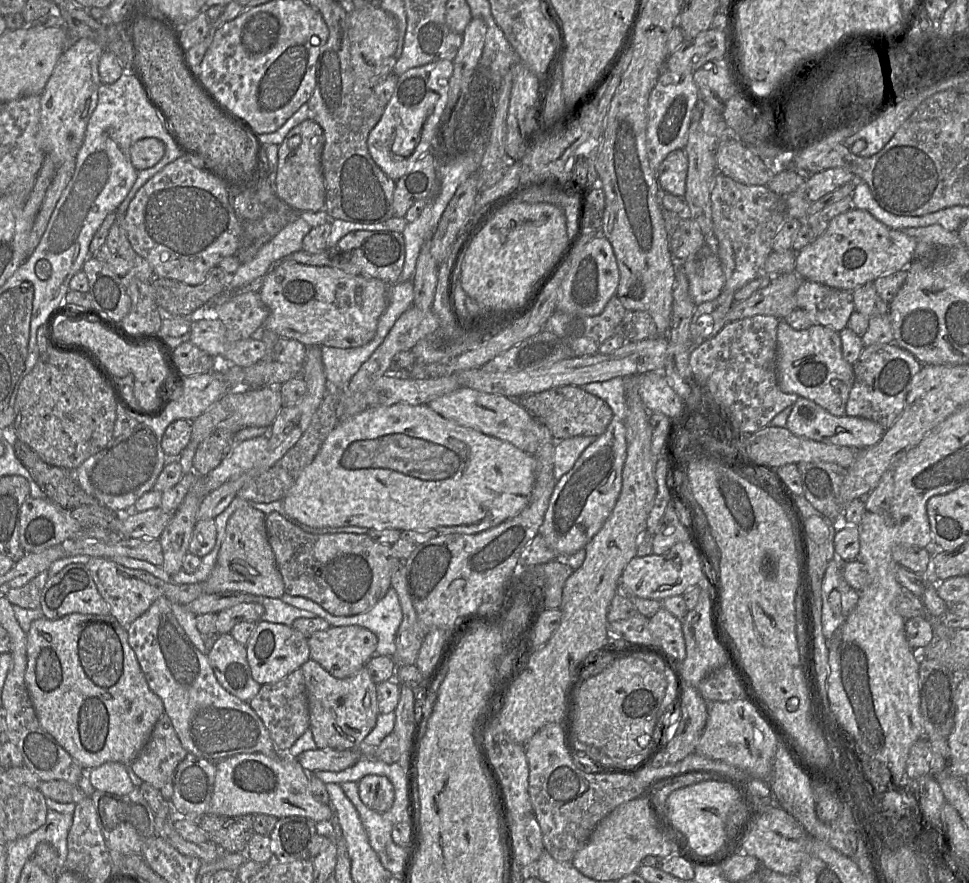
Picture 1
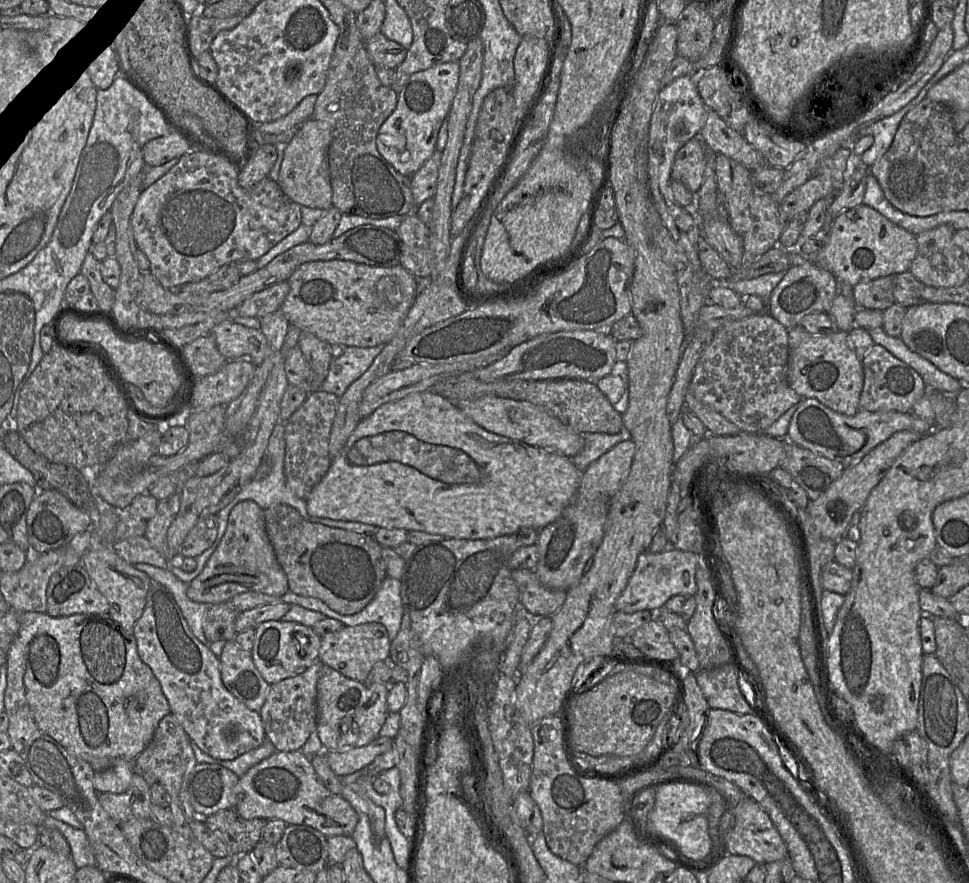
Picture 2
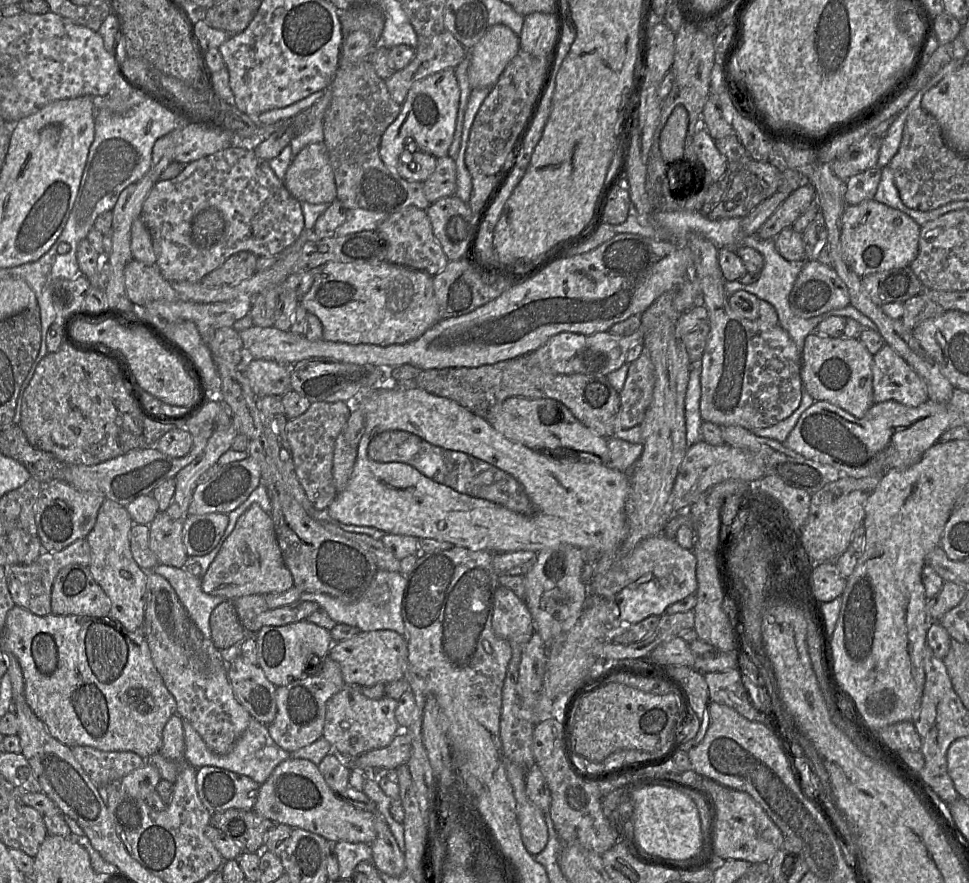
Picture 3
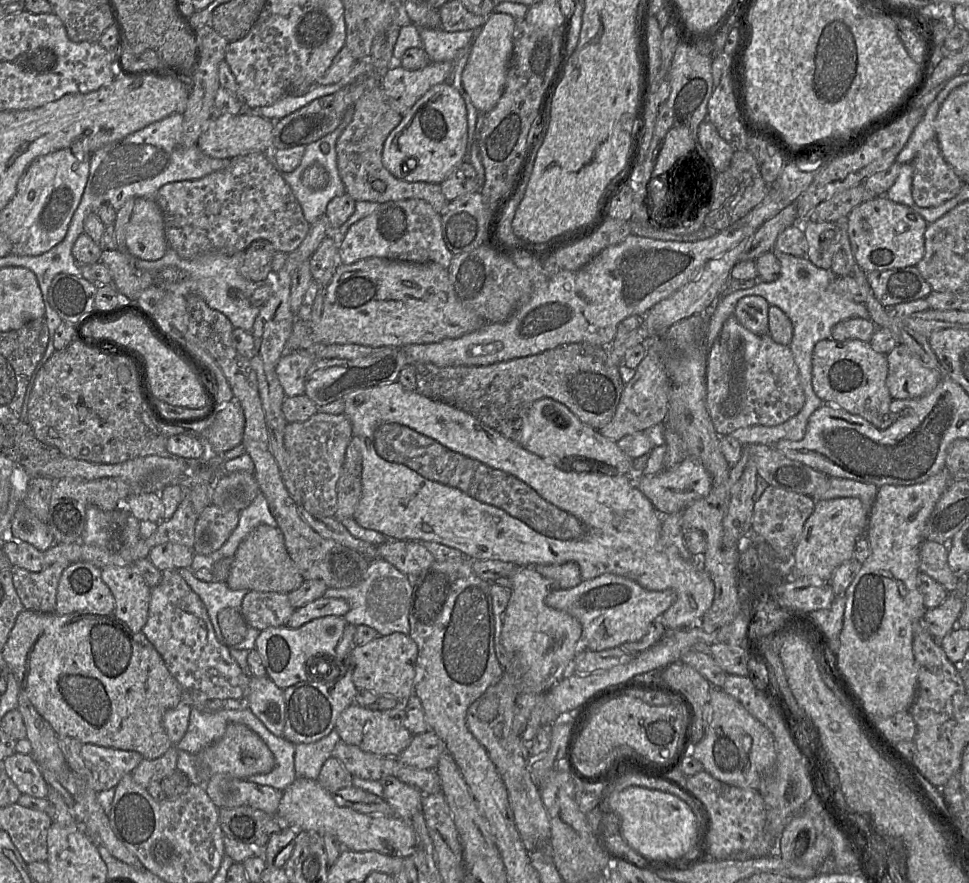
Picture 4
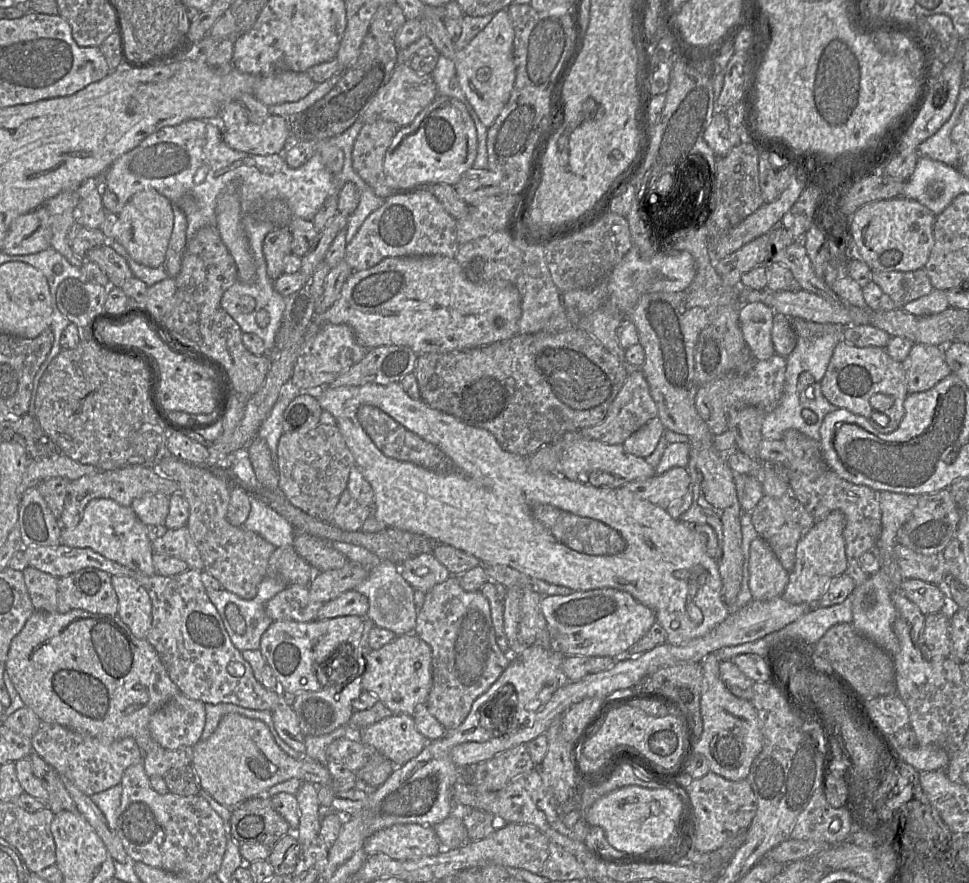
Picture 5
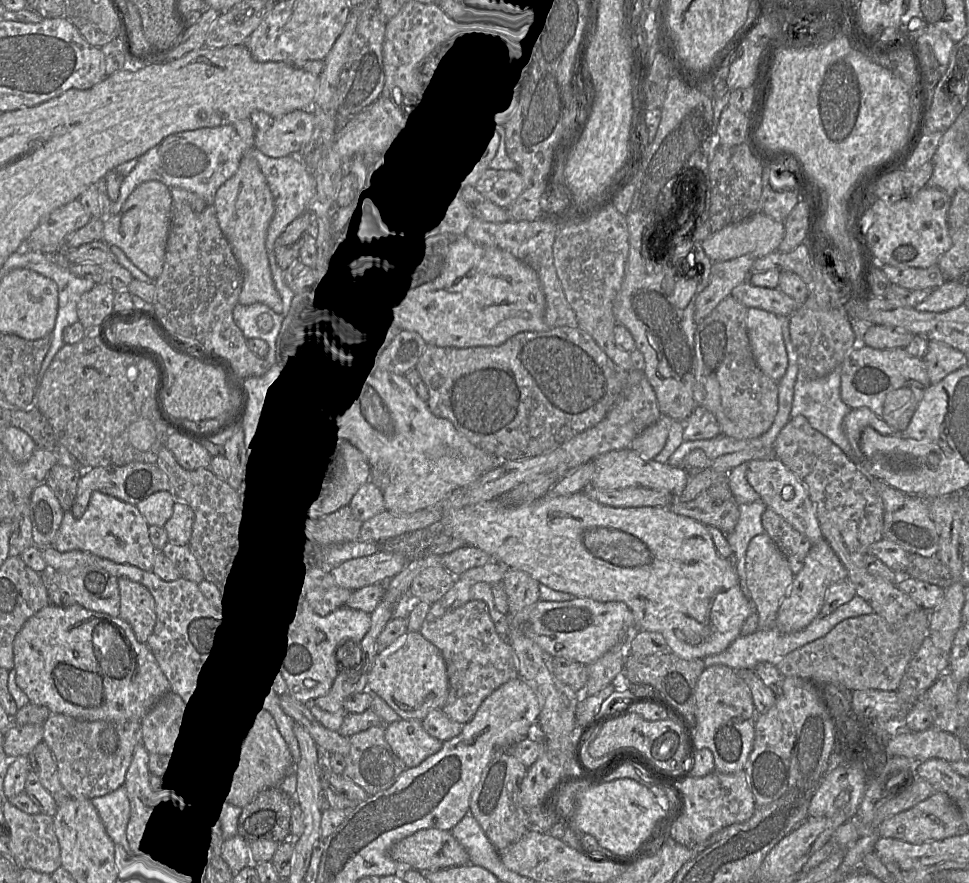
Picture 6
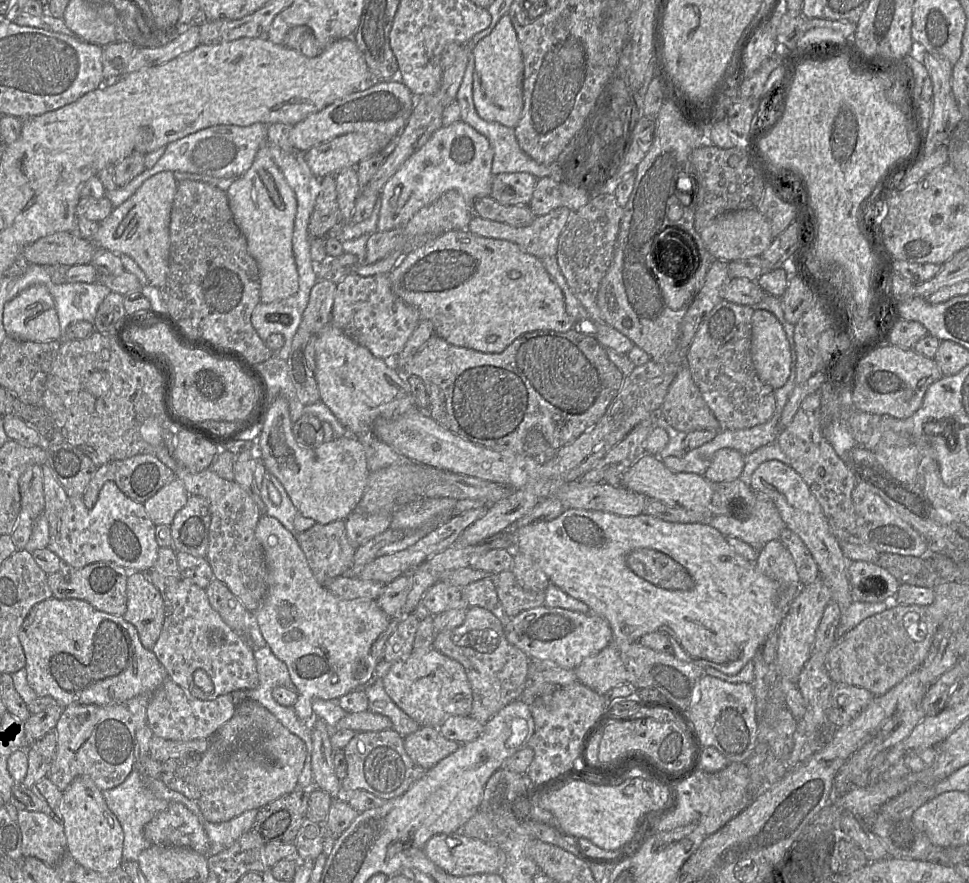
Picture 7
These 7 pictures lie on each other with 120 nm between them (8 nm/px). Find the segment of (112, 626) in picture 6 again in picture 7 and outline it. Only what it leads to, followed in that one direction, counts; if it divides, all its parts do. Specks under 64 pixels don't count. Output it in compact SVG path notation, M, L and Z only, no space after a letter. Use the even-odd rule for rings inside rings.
M52 596L36 604L19 630L19 640L26 656L29 686L38 697L50 696L61 706L120 704L138 695L152 695L168 677L152 650L142 645L131 623L122 616L99 611L80 599L61 600Z

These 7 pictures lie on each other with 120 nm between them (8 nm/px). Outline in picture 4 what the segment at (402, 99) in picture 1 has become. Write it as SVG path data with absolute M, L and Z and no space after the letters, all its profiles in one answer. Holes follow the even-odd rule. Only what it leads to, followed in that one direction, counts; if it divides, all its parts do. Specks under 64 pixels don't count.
M441 83L428 90L389 134L383 146L382 163L399 180L441 184L464 162L467 141L465 102L458 90Z

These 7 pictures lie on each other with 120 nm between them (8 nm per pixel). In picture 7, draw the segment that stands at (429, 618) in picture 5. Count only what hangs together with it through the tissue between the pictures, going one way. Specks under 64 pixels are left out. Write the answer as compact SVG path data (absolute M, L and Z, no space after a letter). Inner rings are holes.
M469 607L462 625L435 635L433 648L464 667L473 697L470 717L481 723L519 699L526 688L531 660L509 643L498 618L482 607Z

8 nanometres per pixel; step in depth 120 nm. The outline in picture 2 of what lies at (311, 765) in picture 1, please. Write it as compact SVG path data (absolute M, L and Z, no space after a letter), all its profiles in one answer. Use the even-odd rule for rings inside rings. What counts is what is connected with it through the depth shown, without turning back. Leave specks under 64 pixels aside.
M378 737L368 745L343 751L323 751L323 754L333 772L339 777L343 777L359 771L369 765L377 756L394 748L393 739L387 737Z

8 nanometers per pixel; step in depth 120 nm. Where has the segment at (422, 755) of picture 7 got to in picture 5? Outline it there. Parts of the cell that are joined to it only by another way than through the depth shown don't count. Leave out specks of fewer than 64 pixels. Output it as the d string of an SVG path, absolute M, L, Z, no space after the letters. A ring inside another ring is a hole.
M393 714L360 731L351 731L349 738L373 746L395 766L418 756L431 741L417 730L408 714Z

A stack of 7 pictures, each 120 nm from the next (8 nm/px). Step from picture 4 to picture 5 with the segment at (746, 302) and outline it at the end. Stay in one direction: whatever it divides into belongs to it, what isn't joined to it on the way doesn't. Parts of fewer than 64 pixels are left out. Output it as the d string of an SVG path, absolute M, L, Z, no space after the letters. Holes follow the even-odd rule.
M749 302L740 306L741 332L756 360L767 360L776 354L771 337L774 314L773 309L762 302Z

